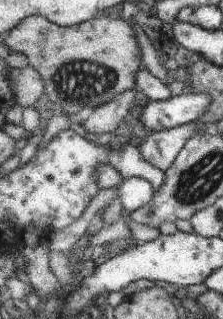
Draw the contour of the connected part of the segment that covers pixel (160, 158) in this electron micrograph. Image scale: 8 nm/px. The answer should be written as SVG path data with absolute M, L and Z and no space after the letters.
M188 122L182 126L166 129L158 133L152 133L141 144L144 158L154 166L166 171L176 160L177 154L184 148L186 141L200 129L204 130L207 123Z

